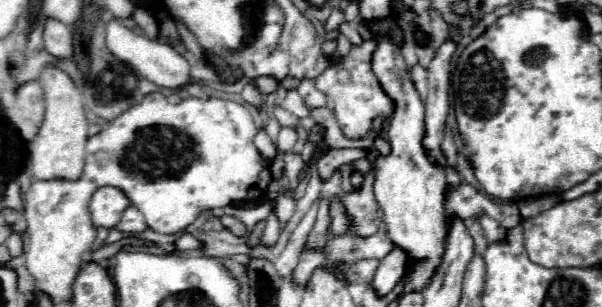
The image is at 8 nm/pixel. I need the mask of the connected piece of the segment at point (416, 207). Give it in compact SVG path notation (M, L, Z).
M374 36L376 50L372 54L372 70L382 86L382 90L392 98L394 112L388 118L388 142L390 154L376 156L374 160L374 194L384 212L384 222L388 226L390 240L396 246L404 246L412 258L420 258L420 266L404 278L404 290L422 290L430 284L436 266L444 254L446 230L444 230L444 192L446 178L444 168L428 158L422 144L424 128L424 102L418 96L410 80L404 56L398 46L394 46L384 36Z

